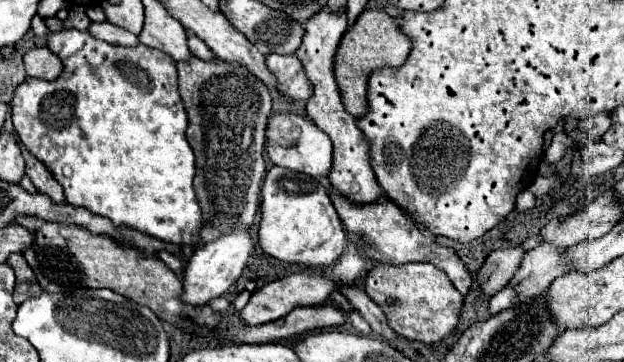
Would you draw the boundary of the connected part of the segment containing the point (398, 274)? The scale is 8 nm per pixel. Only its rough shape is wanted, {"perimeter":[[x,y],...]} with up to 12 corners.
{"perimeter":[[430,263],[374,265],[364,289],[422,343],[452,333],[464,297]]}

